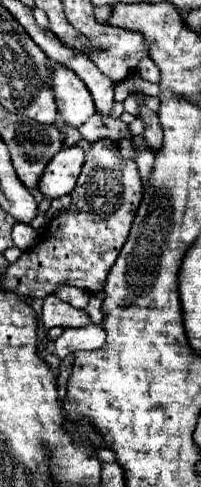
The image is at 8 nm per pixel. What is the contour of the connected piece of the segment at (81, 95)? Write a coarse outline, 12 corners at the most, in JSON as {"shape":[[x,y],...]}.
{"shape":[[53,65],[57,109],[79,127],[95,113],[87,85],[69,67]]}

